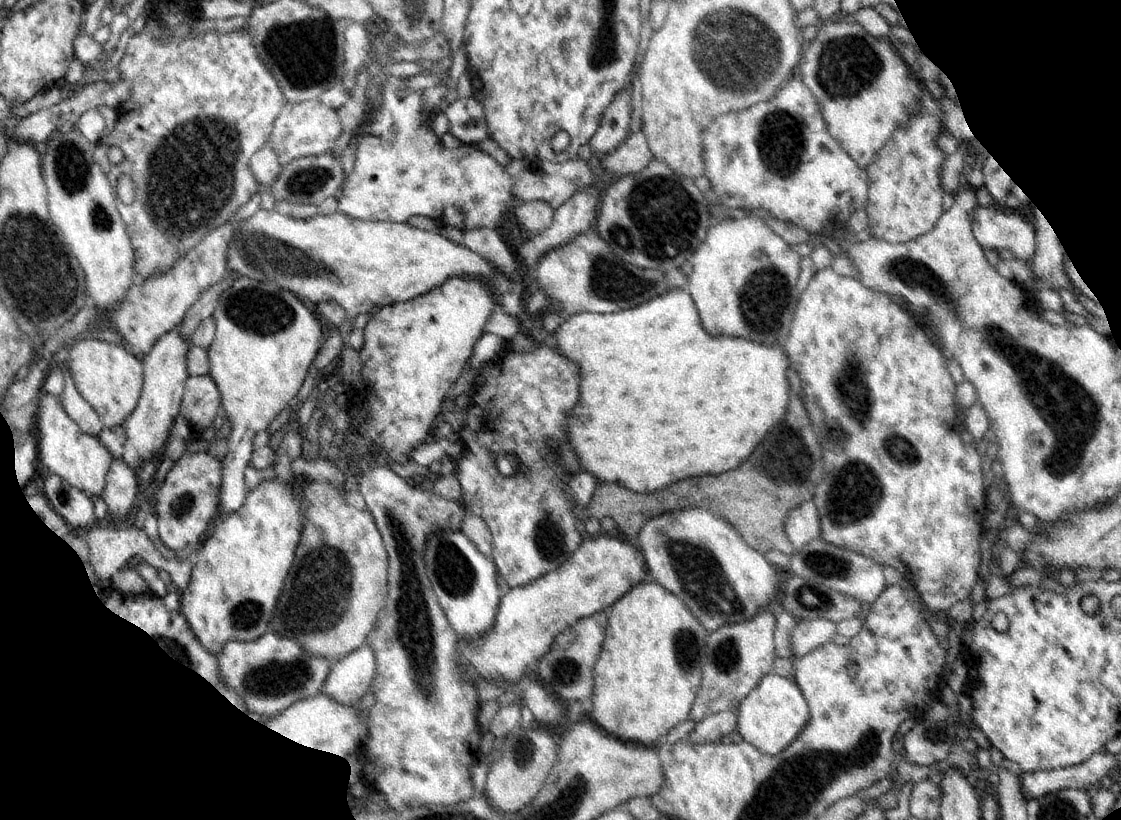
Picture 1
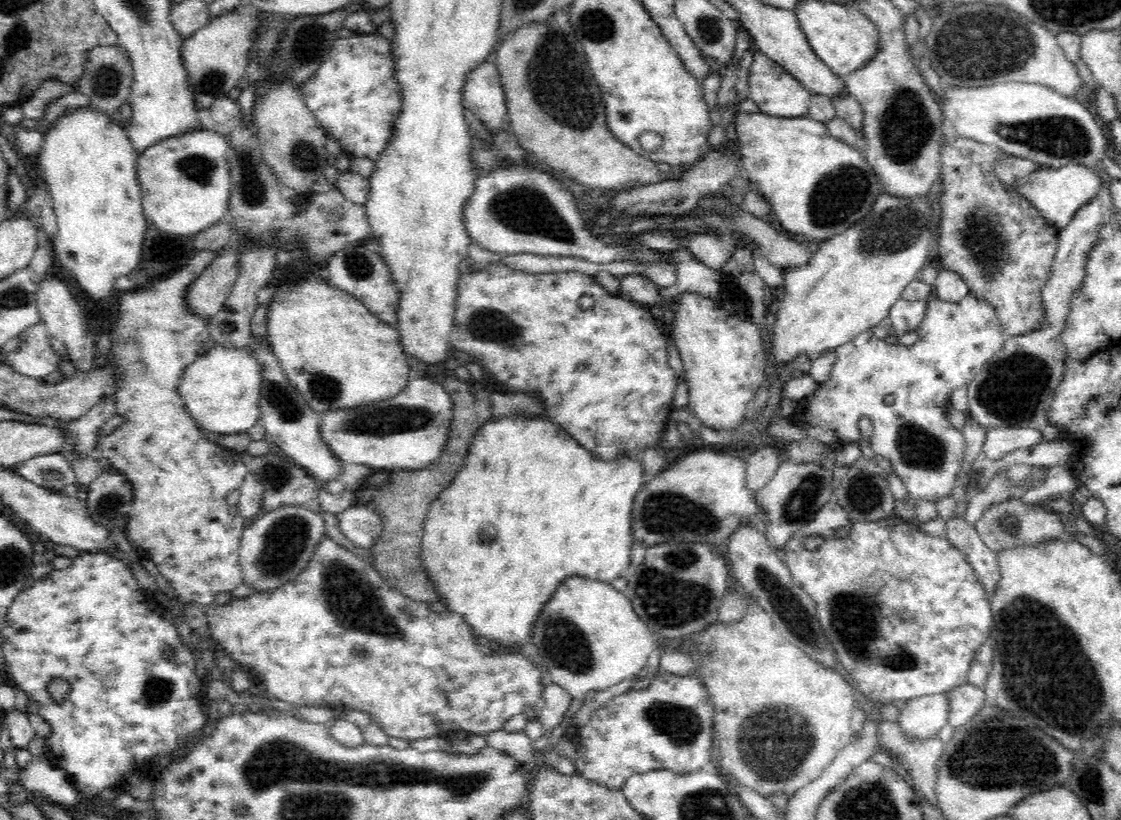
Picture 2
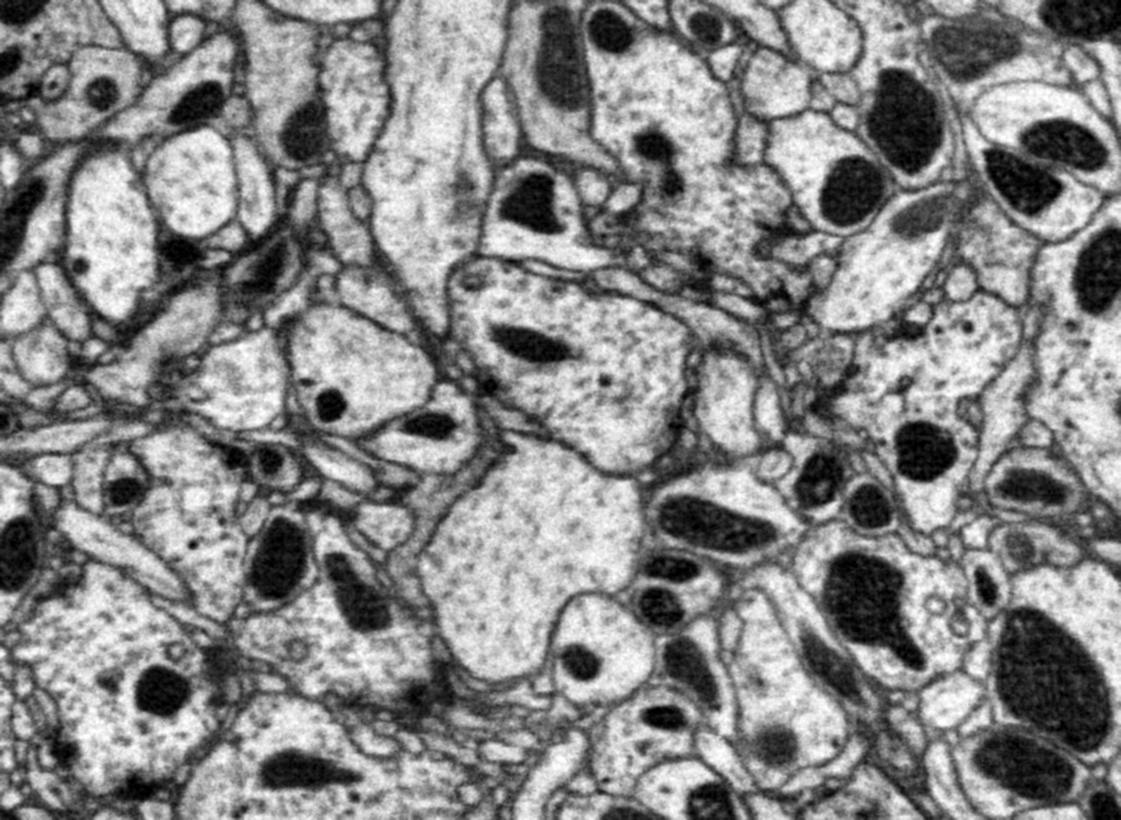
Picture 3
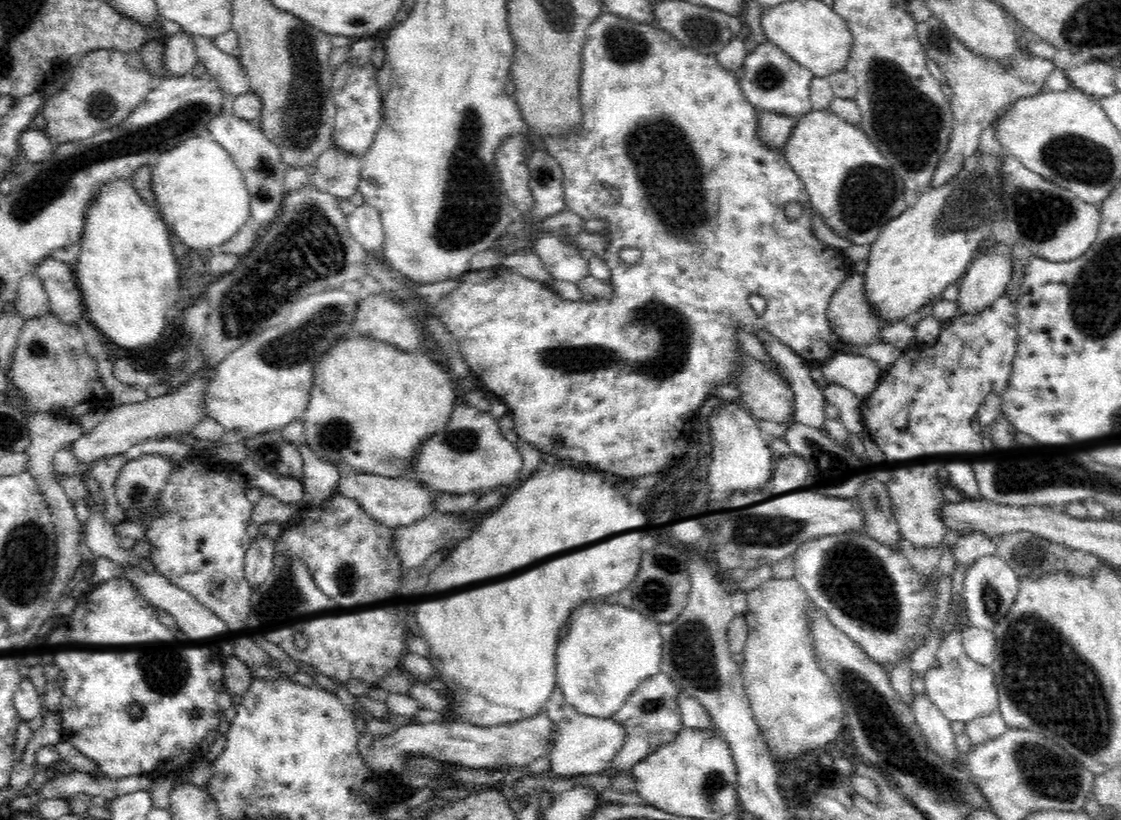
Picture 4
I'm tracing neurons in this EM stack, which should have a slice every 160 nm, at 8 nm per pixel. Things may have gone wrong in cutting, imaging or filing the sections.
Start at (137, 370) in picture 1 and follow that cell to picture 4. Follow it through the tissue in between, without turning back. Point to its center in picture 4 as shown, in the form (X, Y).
(817, 38)

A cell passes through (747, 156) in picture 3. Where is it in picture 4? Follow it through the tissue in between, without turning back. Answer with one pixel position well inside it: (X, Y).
(774, 129)

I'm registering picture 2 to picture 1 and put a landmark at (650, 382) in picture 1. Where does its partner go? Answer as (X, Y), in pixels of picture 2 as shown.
(547, 485)

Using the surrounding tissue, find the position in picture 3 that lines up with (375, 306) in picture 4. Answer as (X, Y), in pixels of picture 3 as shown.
(374, 300)

